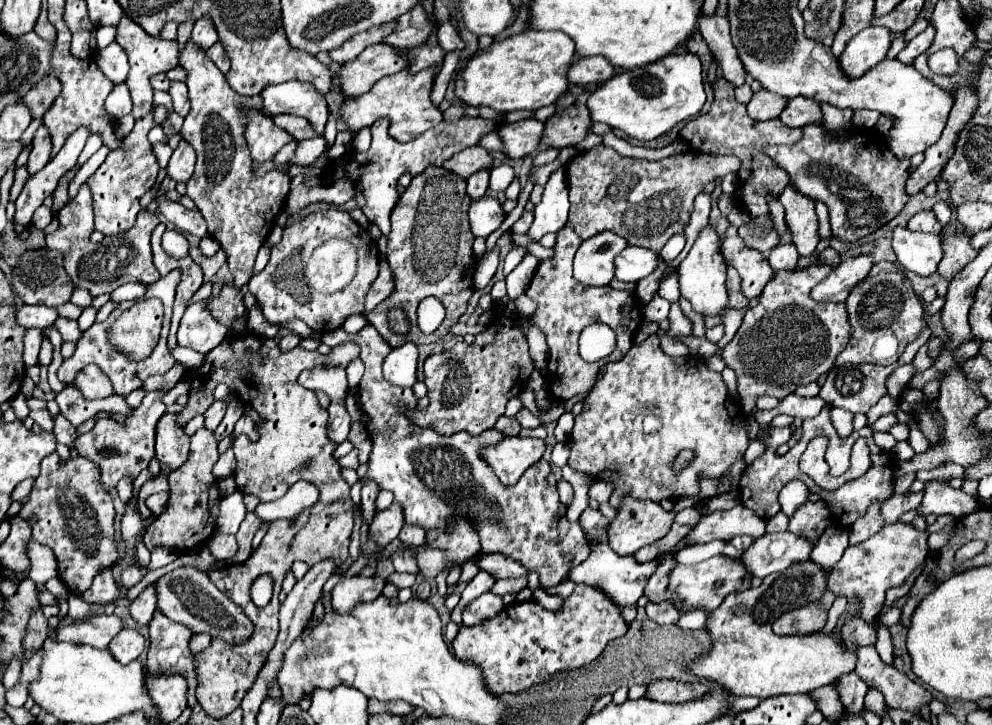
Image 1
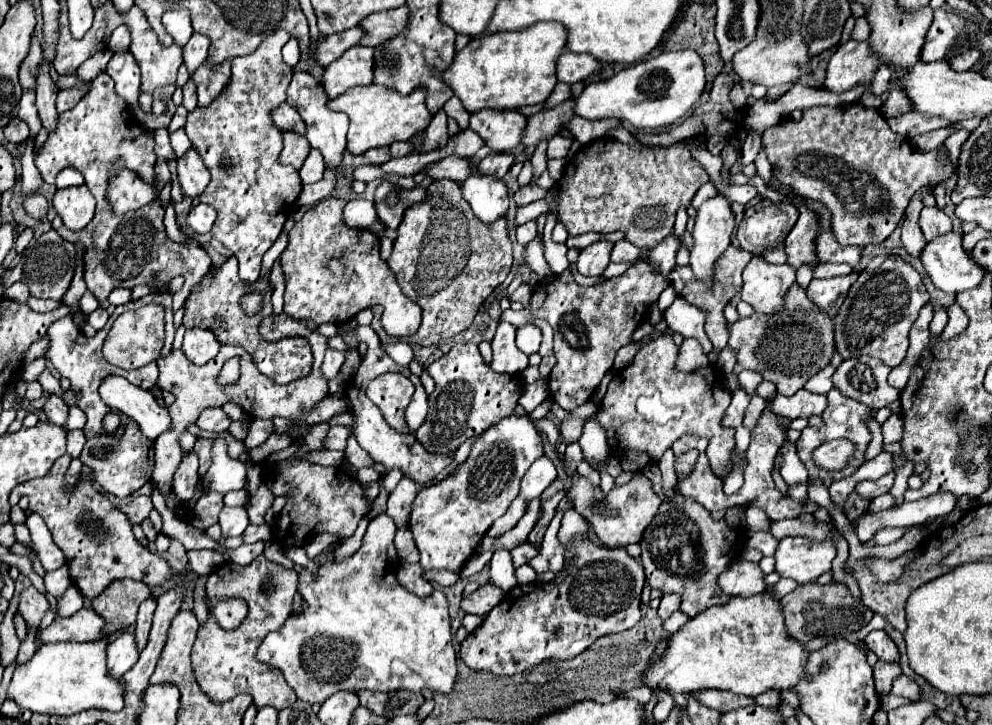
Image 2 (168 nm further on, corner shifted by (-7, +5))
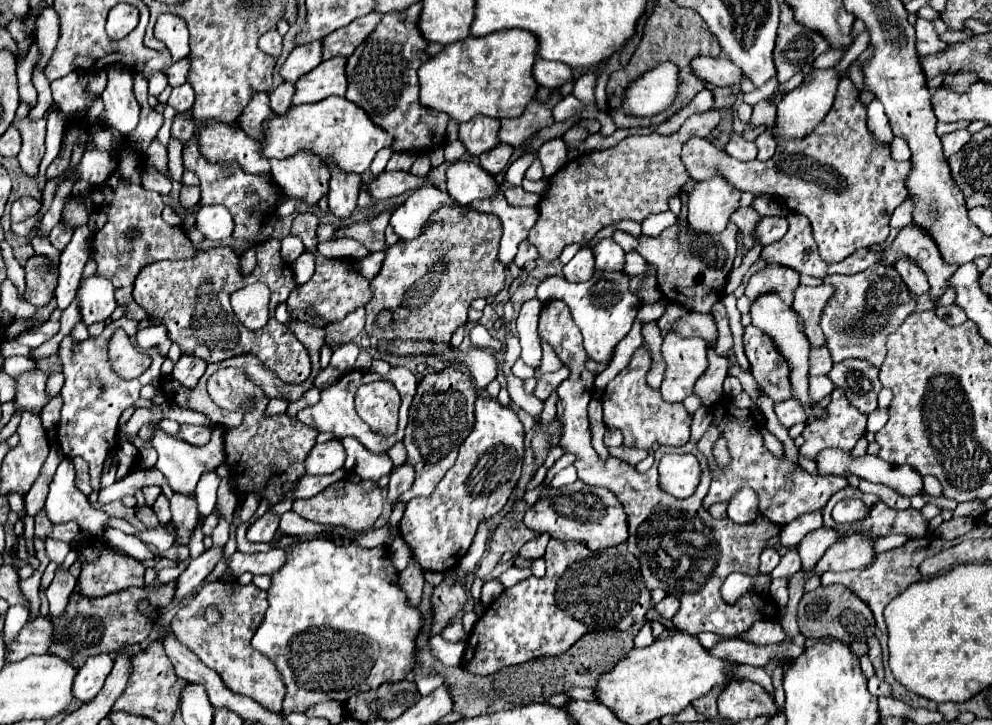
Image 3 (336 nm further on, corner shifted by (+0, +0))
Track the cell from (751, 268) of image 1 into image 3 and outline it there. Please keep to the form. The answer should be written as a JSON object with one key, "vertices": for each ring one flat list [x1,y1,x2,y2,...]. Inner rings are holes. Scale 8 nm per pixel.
{"vertices":[[764,294,764,298,758,298,752,304,752,326,756,326,758,330,762,330,764,334,768,334,776,346,776,350,782,354,782,358,788,362,790,366,790,384,792,384,792,398,796,398,800,402,800,406,806,412,806,418,822,418,826,414,826,408,822,408,818,414,814,414,816,402,808,396,808,370,810,370,810,346,808,340,804,338,804,332,798,326,798,318,792,312,792,308,788,304,782,302,782,298,776,298,774,294]]}

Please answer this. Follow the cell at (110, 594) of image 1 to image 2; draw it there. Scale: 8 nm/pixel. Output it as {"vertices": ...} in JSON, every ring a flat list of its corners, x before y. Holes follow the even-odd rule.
{"vertices":[[133,579,111,581,111,585,99,597,93,599,93,609,107,619,107,629,103,637,135,623,137,609,141,601,145,601,149,595,151,589,141,581]]}

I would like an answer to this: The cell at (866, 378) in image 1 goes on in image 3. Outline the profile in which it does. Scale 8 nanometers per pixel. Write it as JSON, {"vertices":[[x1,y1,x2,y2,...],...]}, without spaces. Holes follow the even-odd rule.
{"vertices":[[848,358,834,364,828,376,838,388,844,390,846,398,862,414,870,414,876,410,876,396,882,388,876,366,858,358]]}

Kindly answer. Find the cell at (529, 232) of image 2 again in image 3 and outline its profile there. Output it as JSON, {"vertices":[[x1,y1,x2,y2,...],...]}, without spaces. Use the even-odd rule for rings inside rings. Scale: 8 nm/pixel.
{"vertices":[[526,240,520,244,520,248,518,248,518,254,516,254,516,258,514,258,514,262,516,262,516,266,518,268,522,268,526,262,530,262,530,260,536,260,538,258,538,250,534,248,534,246,530,246]]}

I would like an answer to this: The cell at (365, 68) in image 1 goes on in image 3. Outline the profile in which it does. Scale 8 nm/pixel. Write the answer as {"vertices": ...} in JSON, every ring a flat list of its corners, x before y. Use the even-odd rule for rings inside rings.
{"vertices":[[344,56,320,62,314,70,304,74,296,84,292,104,314,104,328,96,344,96,346,78,344,78]]}

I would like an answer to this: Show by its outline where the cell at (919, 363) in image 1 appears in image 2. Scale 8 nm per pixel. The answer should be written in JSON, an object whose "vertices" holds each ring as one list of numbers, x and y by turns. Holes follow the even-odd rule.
{"vertices":[[941,308,935,311,933,319,930,323,930,332,932,336,939,336,948,321,946,309]]}

